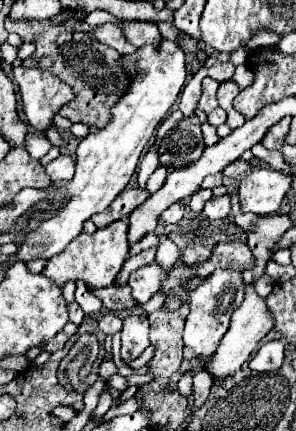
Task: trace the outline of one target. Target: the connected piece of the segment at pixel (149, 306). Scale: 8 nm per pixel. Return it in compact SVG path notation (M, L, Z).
M158 292L147 303L143 305L137 304L137 306L142 307L147 314L150 314L159 309L165 302L165 299L167 299L167 293Z

